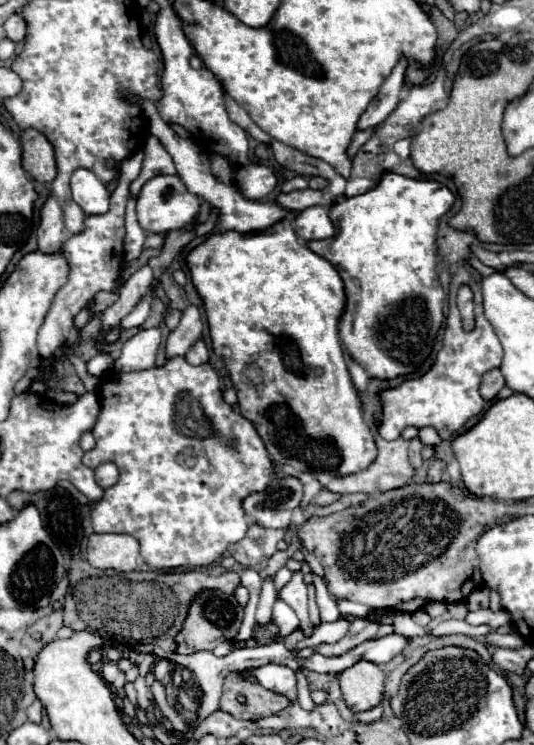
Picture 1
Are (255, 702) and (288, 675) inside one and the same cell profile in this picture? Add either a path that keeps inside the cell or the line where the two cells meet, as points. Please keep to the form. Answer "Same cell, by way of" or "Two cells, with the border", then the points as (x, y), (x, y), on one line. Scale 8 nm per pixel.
Two cells, with the border (239, 672), (239, 678), (251, 678), (252, 681), (258, 682), (259, 686), (272, 691), (272, 693), (283, 695), (283, 698), (288, 698), (291, 702)

